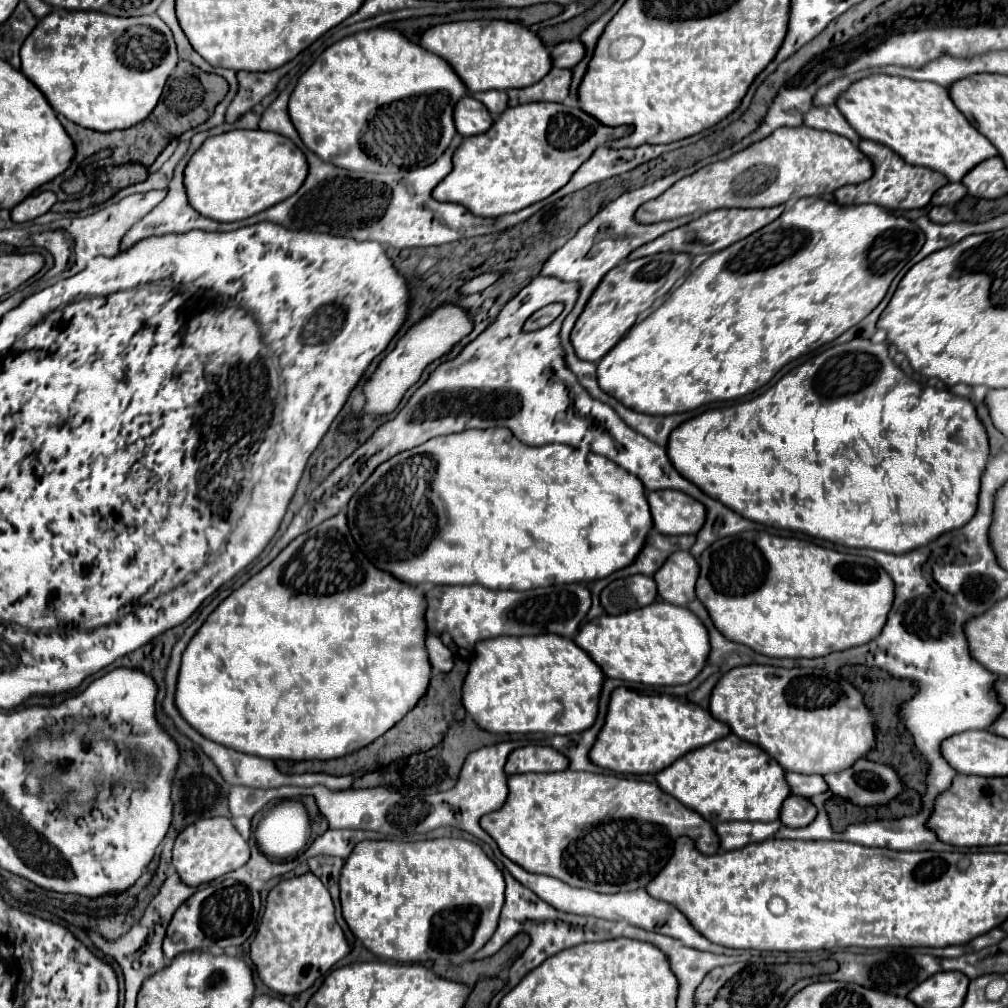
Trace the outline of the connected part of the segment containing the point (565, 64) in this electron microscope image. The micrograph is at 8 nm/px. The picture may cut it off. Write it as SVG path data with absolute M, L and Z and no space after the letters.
M565 41L551 49L551 63L553 63L553 67L571 69L583 59L583 55L585 55L585 47L581 43Z

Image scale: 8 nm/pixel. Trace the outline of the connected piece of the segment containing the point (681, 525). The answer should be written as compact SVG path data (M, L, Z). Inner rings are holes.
M651 491L647 501L653 515L653 527L663 535L697 533L705 521L705 507L681 491Z

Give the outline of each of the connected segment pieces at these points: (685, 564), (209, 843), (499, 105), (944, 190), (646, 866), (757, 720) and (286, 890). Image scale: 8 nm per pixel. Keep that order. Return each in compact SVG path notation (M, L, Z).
M675 551L653 575L657 593L673 605L687 605L695 599L695 581L699 567L689 551Z
M213 817L213 819L201 819L189 827L185 827L173 845L173 867L177 869L183 883L189 883L193 887L201 883L209 883L229 871L239 869L249 859L249 845L247 841L237 833L231 819L227 817Z
M483 91L473 97L481 103L485 103L485 107L493 115L493 119L497 119L507 109L507 93L505 91Z
M947 183L945 187L941 187L937 191L937 195L933 195L931 205L951 205L951 203L957 203L965 193L967 191L965 191L963 183Z
M561 771L561 773L523 773L523 775L513 775L507 779L509 785L509 797L505 801L505 805L493 813L487 813L481 817L481 827L495 839L499 851L509 857L513 863L521 865L525 871L531 873L541 873L541 875L549 875L555 877L571 887L583 887L583 889L591 889L597 893L619 893L619 891L633 891L633 889L643 889L661 869L663 865L669 861L671 851L673 851L673 843L677 837L687 835L693 839L697 851L701 851L703 855L713 855L719 851L719 837L715 833L715 829L695 811L687 809L685 805L681 805L677 799L673 799L671 795L663 793L655 783L643 783L643 781L635 781L635 779L623 779L623 777L615 777L615 775L595 775L595 773L577 773L577 771Z
M747 665L727 671L713 687L709 713L729 725L731 733L755 743L785 771L841 771L865 757L875 745L873 723L867 719L863 695L835 673L811 667L781 669Z
M305 873L301 877L285 879L269 891L261 925L251 943L251 961L257 967L259 979L271 991L279 995L299 995L305 989L309 989L319 977L323 977L347 953L349 953L349 945L341 927L335 921L335 907L331 895L319 877L315 877L313 873Z

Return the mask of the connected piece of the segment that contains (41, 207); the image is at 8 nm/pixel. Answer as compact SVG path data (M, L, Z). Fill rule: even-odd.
M41 191L37 195L29 195L23 203L19 203L17 207L11 209L11 219L15 223L31 221L31 219L47 213L55 201L57 201L57 197L53 191Z

